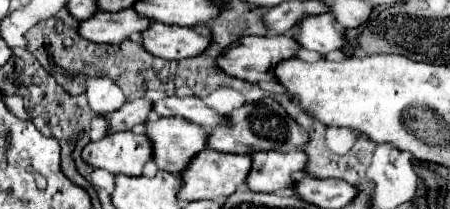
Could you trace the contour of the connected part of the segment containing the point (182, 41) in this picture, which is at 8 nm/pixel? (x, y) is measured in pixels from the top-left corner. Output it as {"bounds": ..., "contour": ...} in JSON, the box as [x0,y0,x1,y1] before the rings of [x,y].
{"bounds":[143,22,211,60],"contour":[[[155,22],[143,32],[143,46],[153,56],[167,60],[191,58],[211,46],[211,30],[207,30],[207,26],[183,28]]]}

